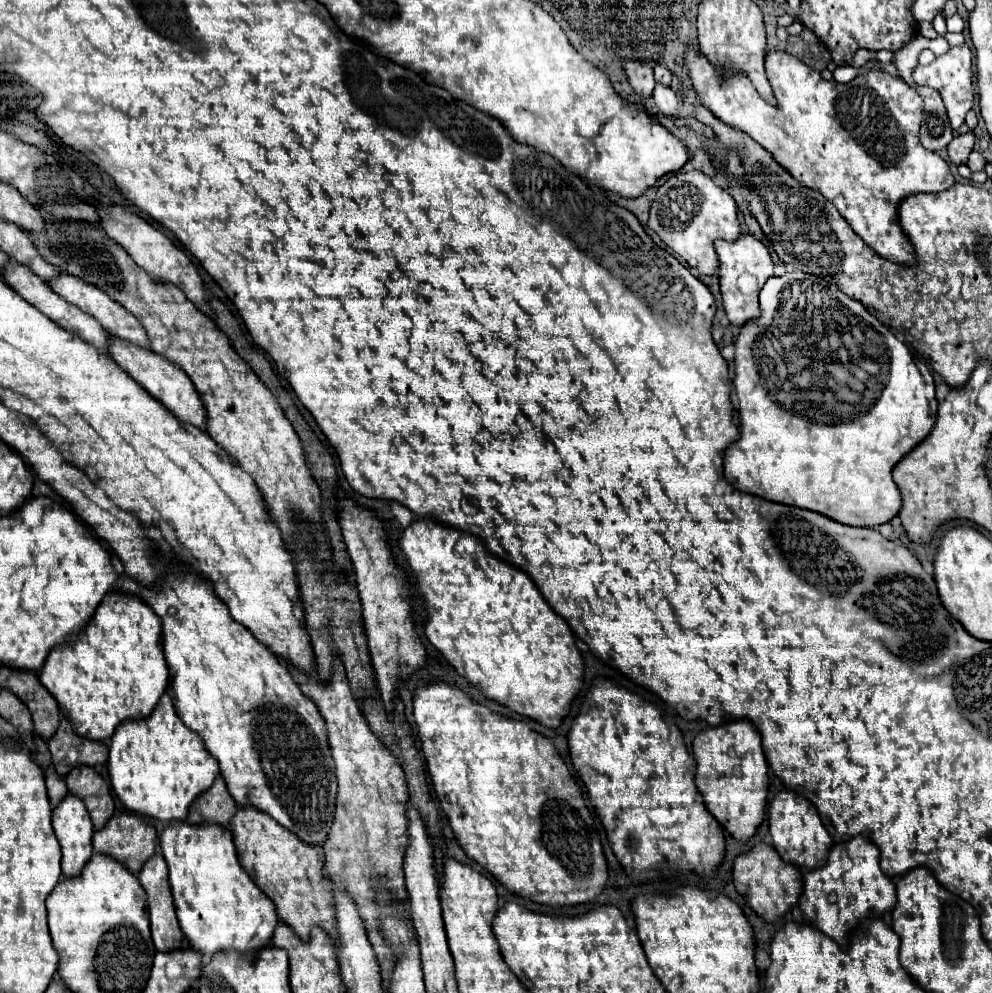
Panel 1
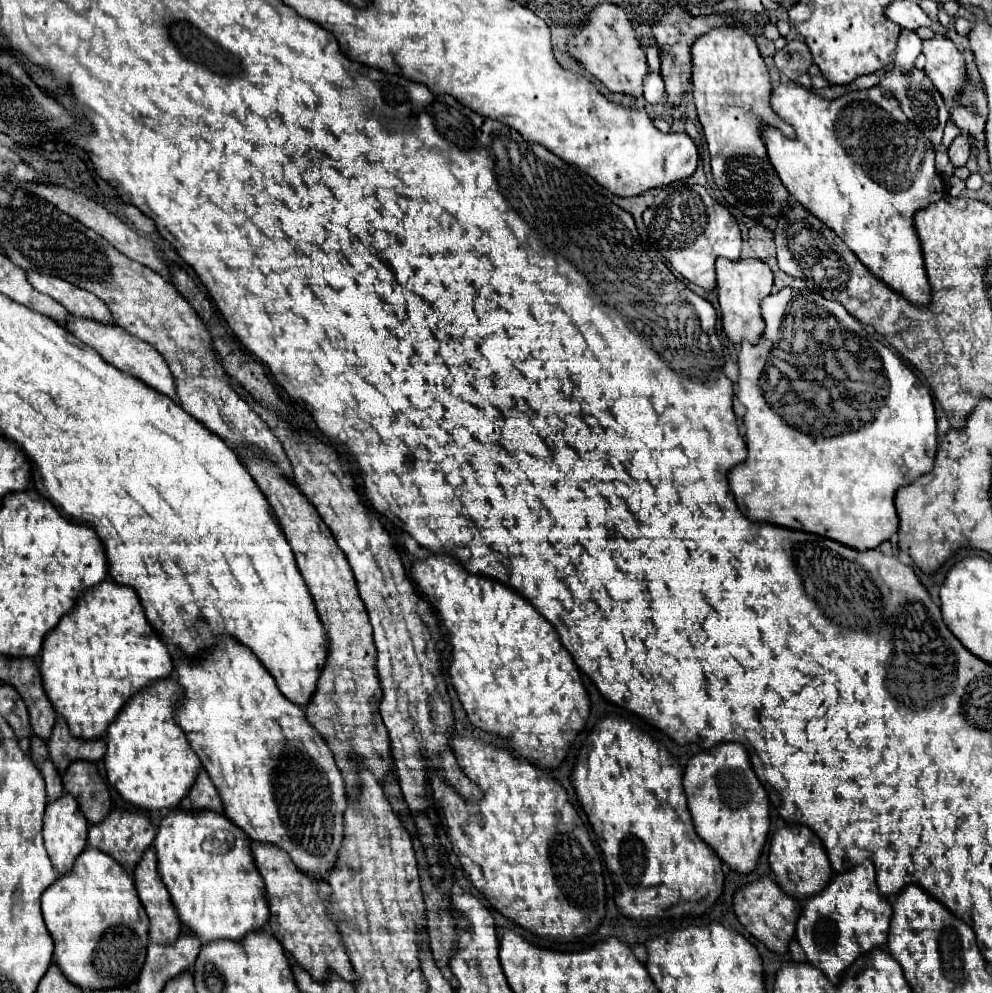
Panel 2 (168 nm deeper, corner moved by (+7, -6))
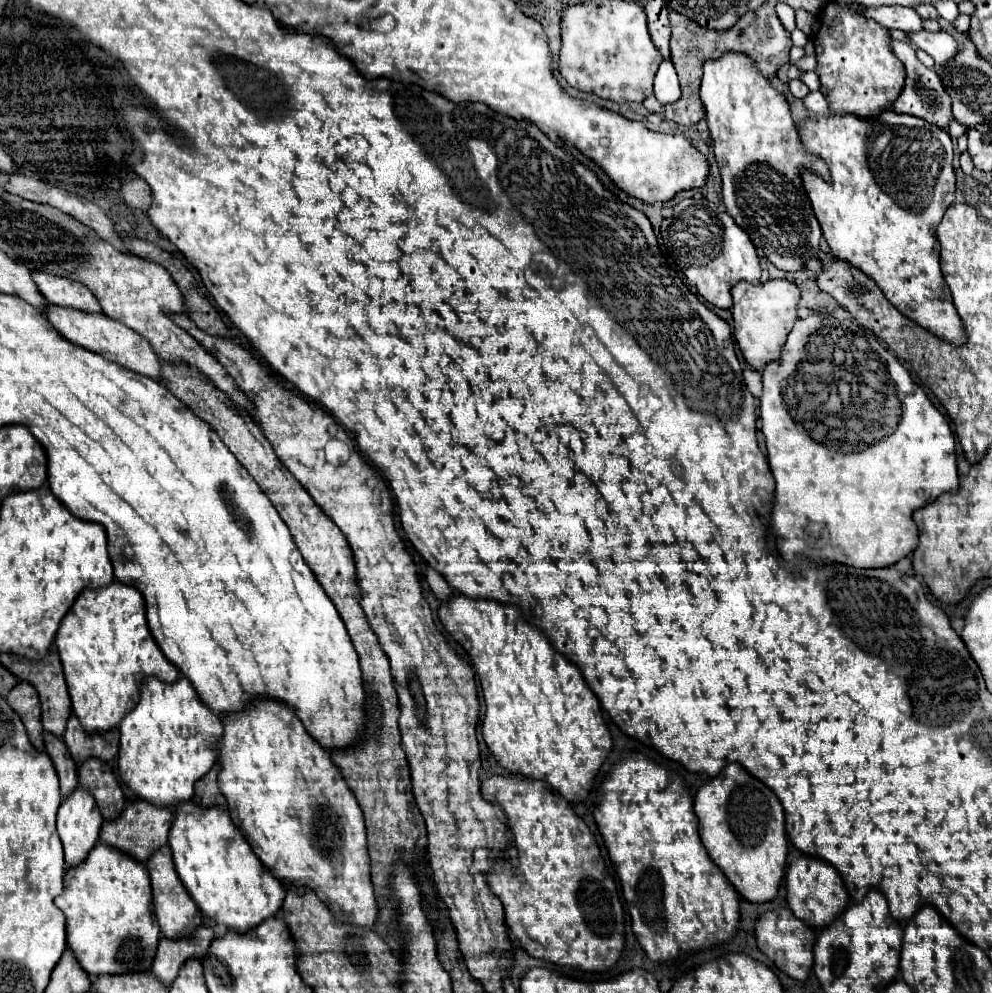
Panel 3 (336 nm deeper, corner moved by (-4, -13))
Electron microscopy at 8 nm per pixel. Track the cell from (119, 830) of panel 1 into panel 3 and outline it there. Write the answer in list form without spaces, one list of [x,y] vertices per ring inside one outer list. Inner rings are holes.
[[[136,799],[124,809],[124,813],[120,813],[120,817],[116,821],[108,821],[102,825],[100,841],[128,853],[130,857],[138,859],[140,863],[146,863],[148,857],[156,849],[166,845],[170,825],[172,825],[172,809],[170,807],[156,807],[156,805],[148,805],[148,801],[144,801],[144,799]]]

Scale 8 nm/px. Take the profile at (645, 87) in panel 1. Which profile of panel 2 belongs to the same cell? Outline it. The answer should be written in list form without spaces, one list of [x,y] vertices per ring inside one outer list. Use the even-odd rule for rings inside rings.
[[[599,4],[587,24],[569,40],[569,52],[577,58],[607,90],[639,98],[643,94],[643,78],[649,74],[645,52],[639,48],[635,32],[625,12],[613,4]]]

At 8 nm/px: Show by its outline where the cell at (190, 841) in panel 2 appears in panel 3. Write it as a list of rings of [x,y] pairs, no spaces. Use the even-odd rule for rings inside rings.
[[[194,801],[178,805],[168,845],[184,887],[210,923],[244,933],[274,917],[282,907],[286,889],[252,853],[252,847],[232,823],[226,807],[202,807]]]

